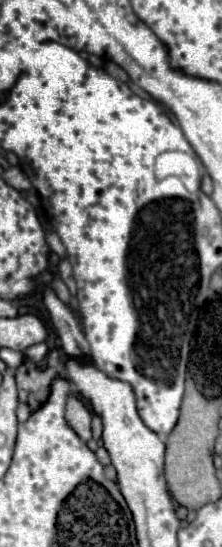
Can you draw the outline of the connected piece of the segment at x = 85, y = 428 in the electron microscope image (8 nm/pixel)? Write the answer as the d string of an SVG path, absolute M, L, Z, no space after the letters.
M70 394L68 402L66 402L66 422L84 442L88 442L92 438L90 420L92 420L92 414L90 414L88 406L78 396Z

